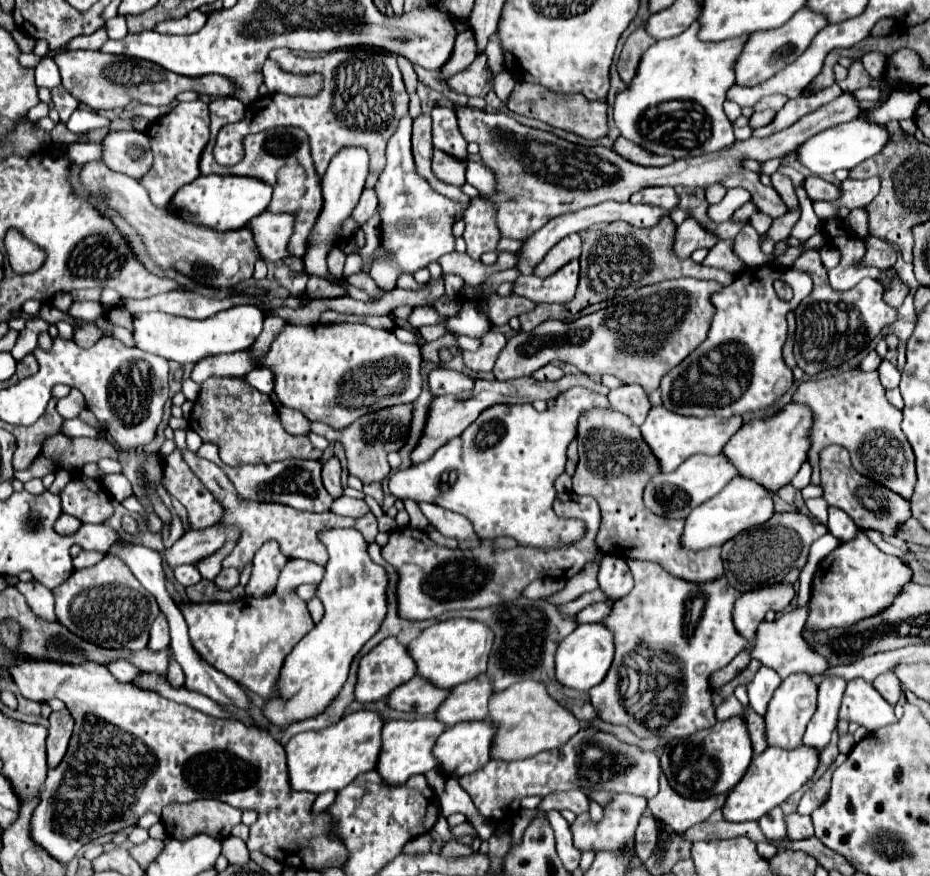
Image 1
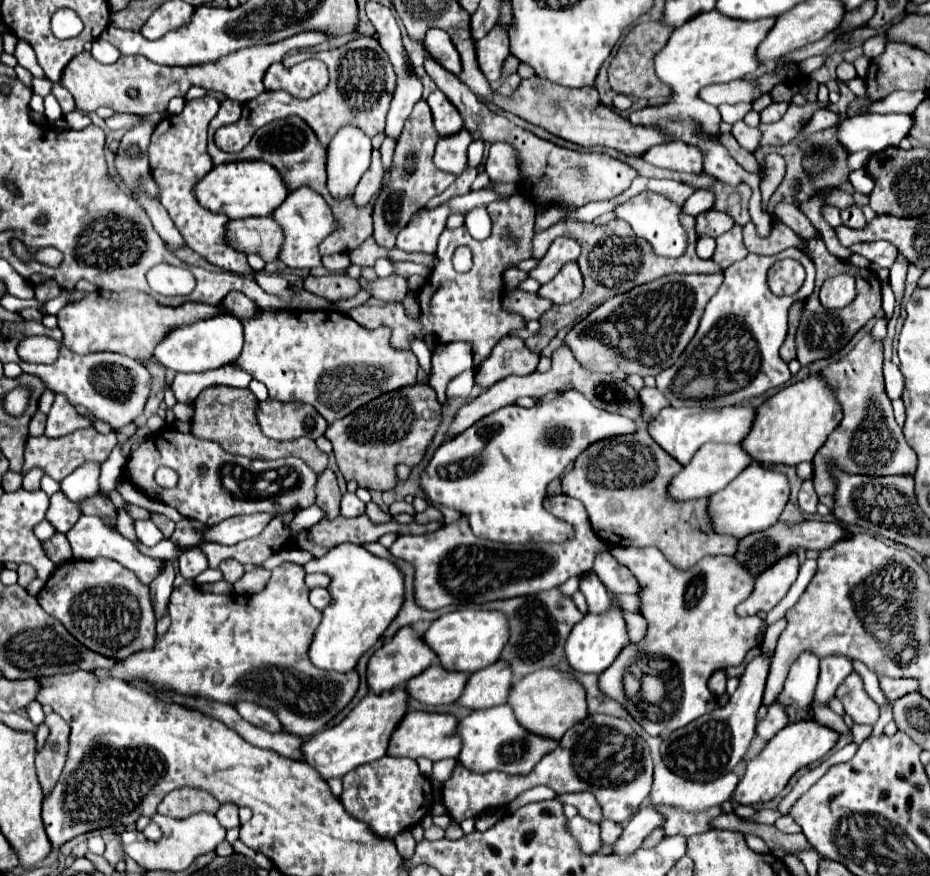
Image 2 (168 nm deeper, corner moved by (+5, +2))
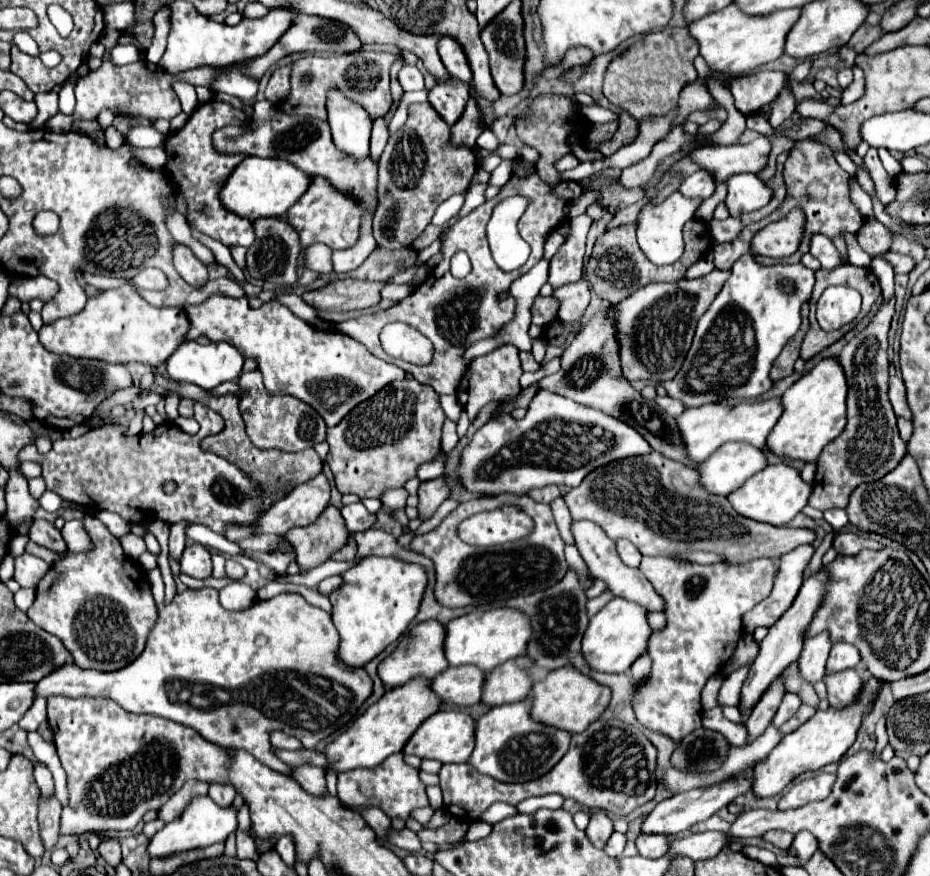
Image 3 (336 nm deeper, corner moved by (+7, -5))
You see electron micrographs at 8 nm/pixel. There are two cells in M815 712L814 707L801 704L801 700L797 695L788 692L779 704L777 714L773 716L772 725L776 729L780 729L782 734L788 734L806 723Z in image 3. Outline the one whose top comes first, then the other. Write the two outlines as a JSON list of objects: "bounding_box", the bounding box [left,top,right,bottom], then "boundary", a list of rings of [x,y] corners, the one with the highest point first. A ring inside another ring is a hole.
[{"bounding_box":[772,692,801,729],"boundary":[[[789,692],[786,693],[783,696],[781,704],[779,704],[777,714],[773,716],[772,725],[774,725],[776,729],[780,729],[788,719],[791,719],[791,717],[795,715],[801,705],[801,700],[797,695]]]},{"bounding_box":[780,704,816,734],"boundary":[[[802,704],[799,706],[799,710],[796,711],[795,715],[793,715],[791,719],[788,719],[787,722],[780,727],[780,732],[782,734],[788,734],[792,731],[796,731],[796,729],[803,725],[803,723],[806,723],[806,721],[809,720],[809,718],[812,717],[815,712],[816,710],[814,707]]]}]

